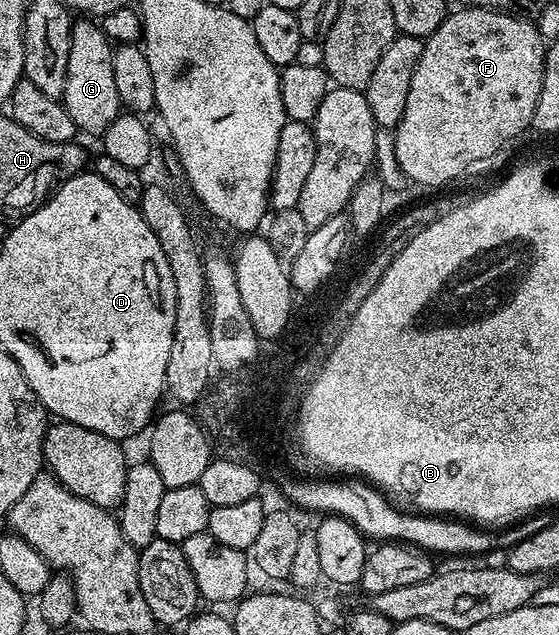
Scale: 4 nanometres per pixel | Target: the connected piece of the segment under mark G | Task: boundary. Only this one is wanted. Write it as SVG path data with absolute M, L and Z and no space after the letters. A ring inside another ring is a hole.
M80 17L73 22L62 102L66 113L70 113L77 132L103 136L104 130L121 114L118 88L114 86L113 50L113 41L104 35L103 28L91 18Z

